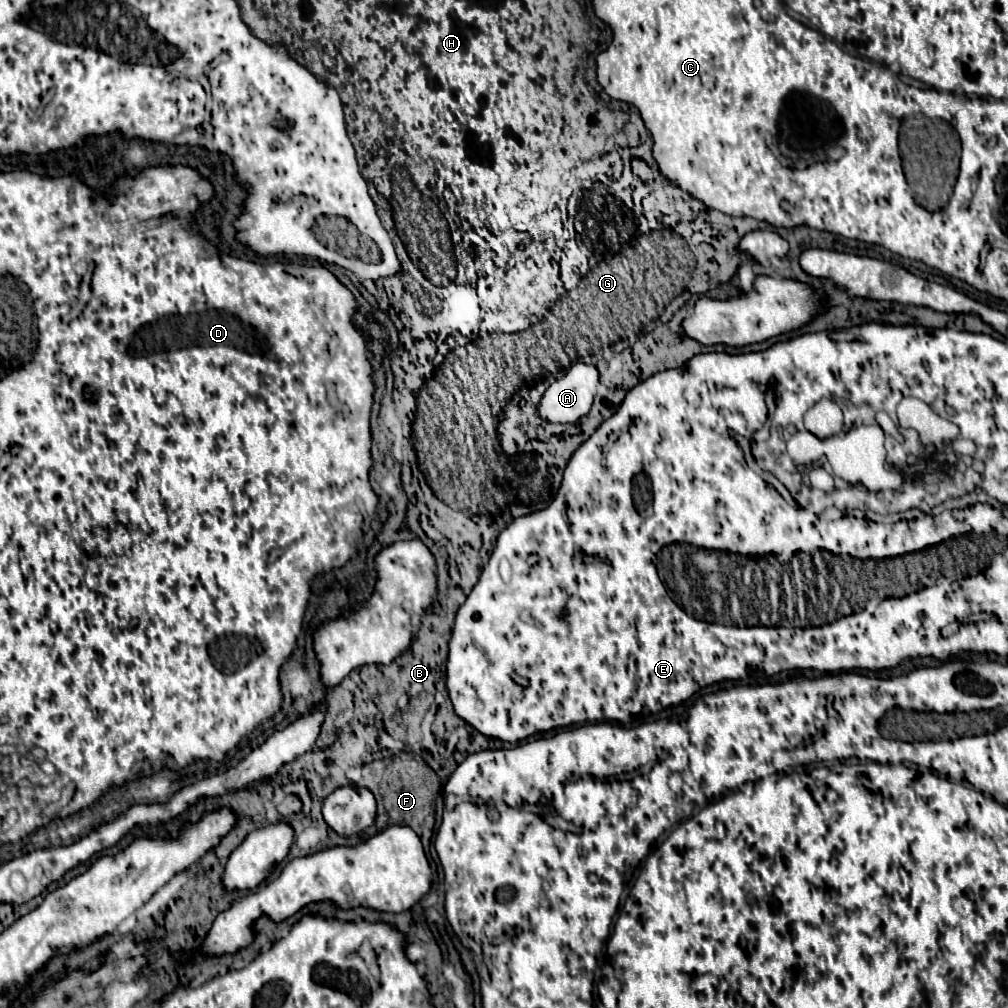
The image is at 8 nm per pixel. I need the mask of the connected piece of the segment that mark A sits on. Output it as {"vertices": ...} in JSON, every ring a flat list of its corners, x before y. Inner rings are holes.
{"vertices":[[575,362,567,370,563,370,541,394,539,404,537,404,537,414,541,420,551,422,551,424,567,424,567,422,577,422,581,416,585,416,593,404,593,396,599,386,599,372,595,366]]}

